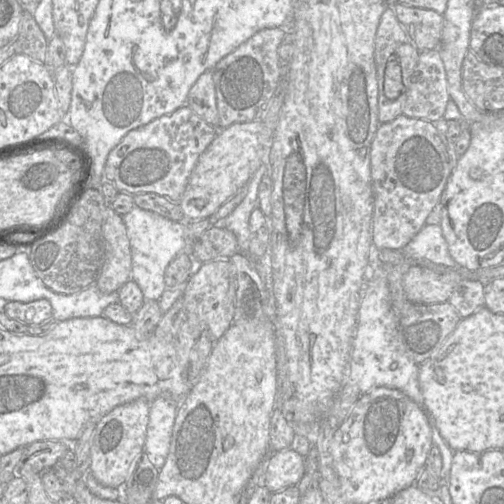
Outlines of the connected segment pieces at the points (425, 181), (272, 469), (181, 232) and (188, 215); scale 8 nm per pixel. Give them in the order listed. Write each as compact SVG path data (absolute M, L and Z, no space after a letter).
M401 114L389 123L380 124L371 147L373 245L378 249L402 250L426 224L426 218L440 202L451 173L446 147L434 123Z
M292 449L271 452L262 484L275 493L299 484L305 474L305 458Z
M136 205L122 217L131 245L131 279L140 287L145 301L158 301L167 288L164 281L167 266L177 254L189 247L187 222L175 222Z
M259 120L234 123L217 130L216 137L199 157L179 202L186 221L210 218L222 204L249 182L262 165L259 157L260 131Z

